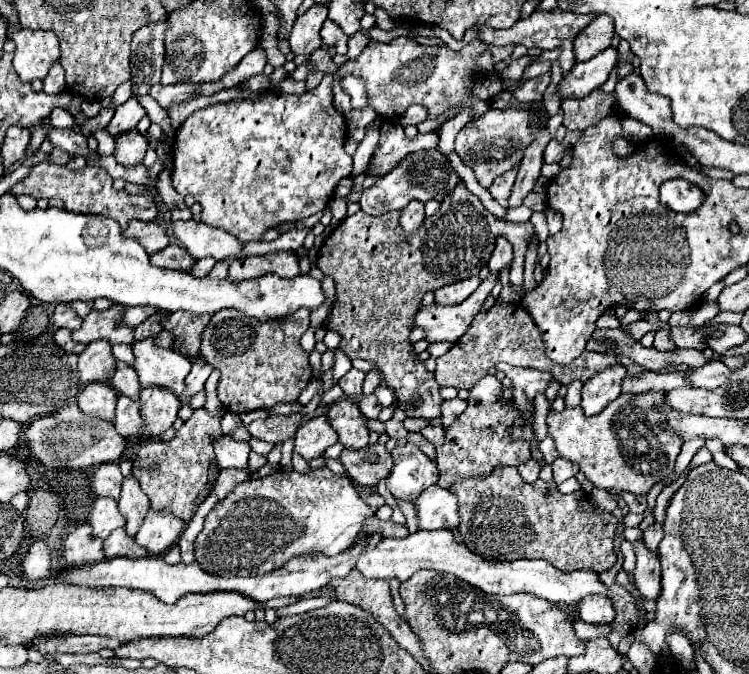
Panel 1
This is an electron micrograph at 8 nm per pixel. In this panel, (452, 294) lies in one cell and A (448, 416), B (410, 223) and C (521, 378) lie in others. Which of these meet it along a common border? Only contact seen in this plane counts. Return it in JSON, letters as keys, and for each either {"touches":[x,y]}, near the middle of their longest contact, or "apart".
{"A":"apart","B":"apart","C":"apart"}

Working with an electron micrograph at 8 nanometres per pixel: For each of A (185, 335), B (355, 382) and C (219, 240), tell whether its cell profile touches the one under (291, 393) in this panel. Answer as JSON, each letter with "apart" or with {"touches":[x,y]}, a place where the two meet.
{"A":{"touches":[201,333]},"B":"apart","C":"apart"}

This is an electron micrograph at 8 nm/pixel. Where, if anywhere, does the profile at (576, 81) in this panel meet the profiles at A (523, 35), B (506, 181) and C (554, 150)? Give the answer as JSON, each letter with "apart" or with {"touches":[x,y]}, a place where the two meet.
{"A":{"touches":[571,69]},"B":"apart","C":"apart"}

